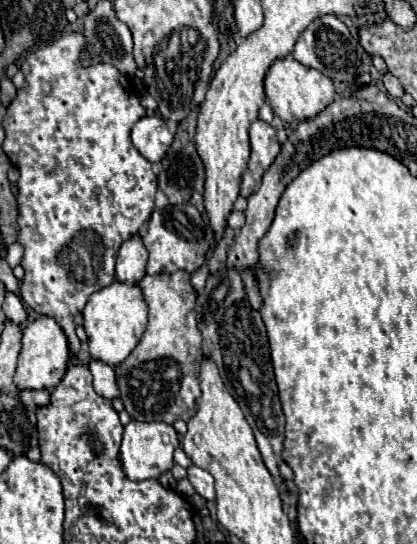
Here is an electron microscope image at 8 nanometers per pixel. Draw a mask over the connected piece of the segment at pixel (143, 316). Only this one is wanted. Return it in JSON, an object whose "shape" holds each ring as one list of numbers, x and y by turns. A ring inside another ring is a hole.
{"shape":[[116,280,110,286,102,288,100,292,92,294,82,314,84,314,84,330,88,336,90,360,100,360,112,368,124,362,124,358,128,358,128,354,136,348,148,322,148,310,140,286,122,284]]}

